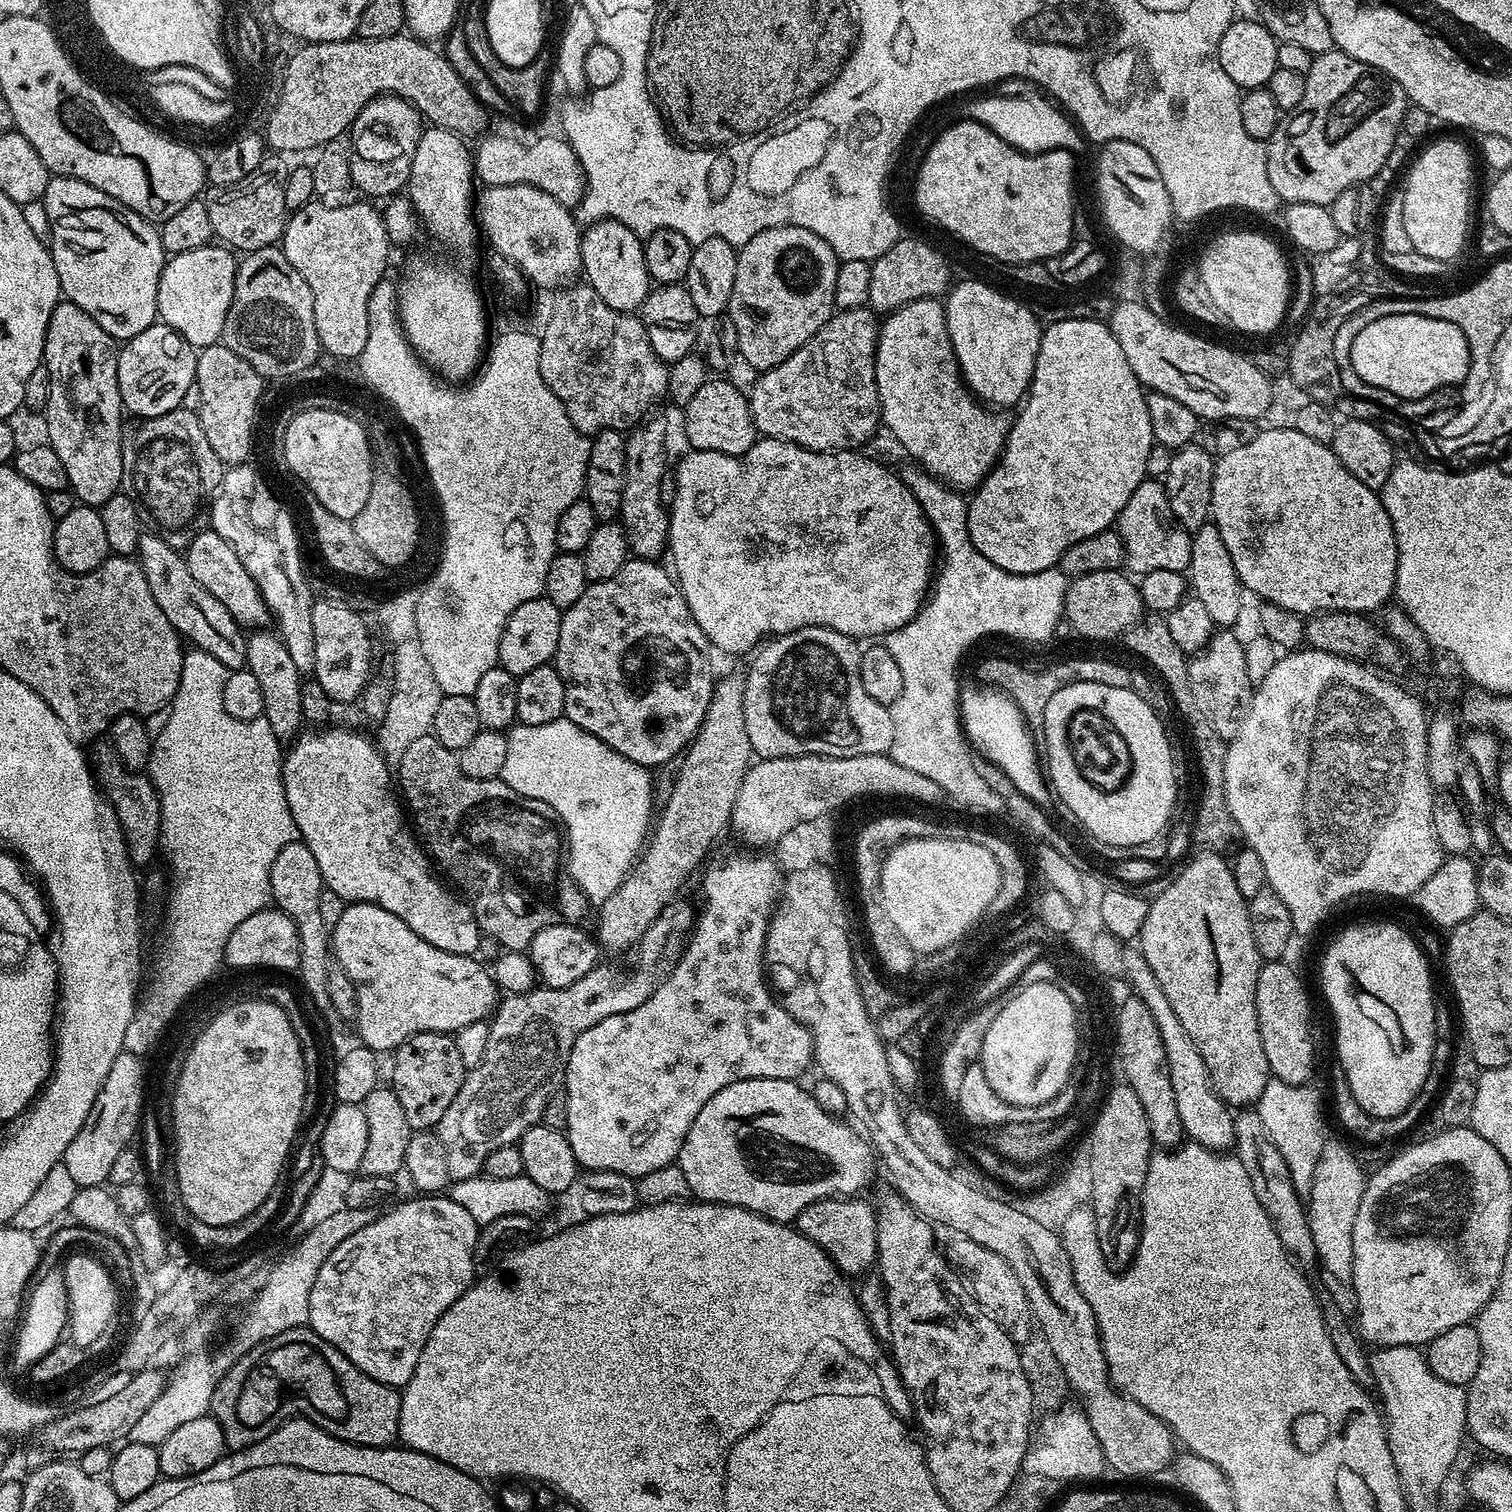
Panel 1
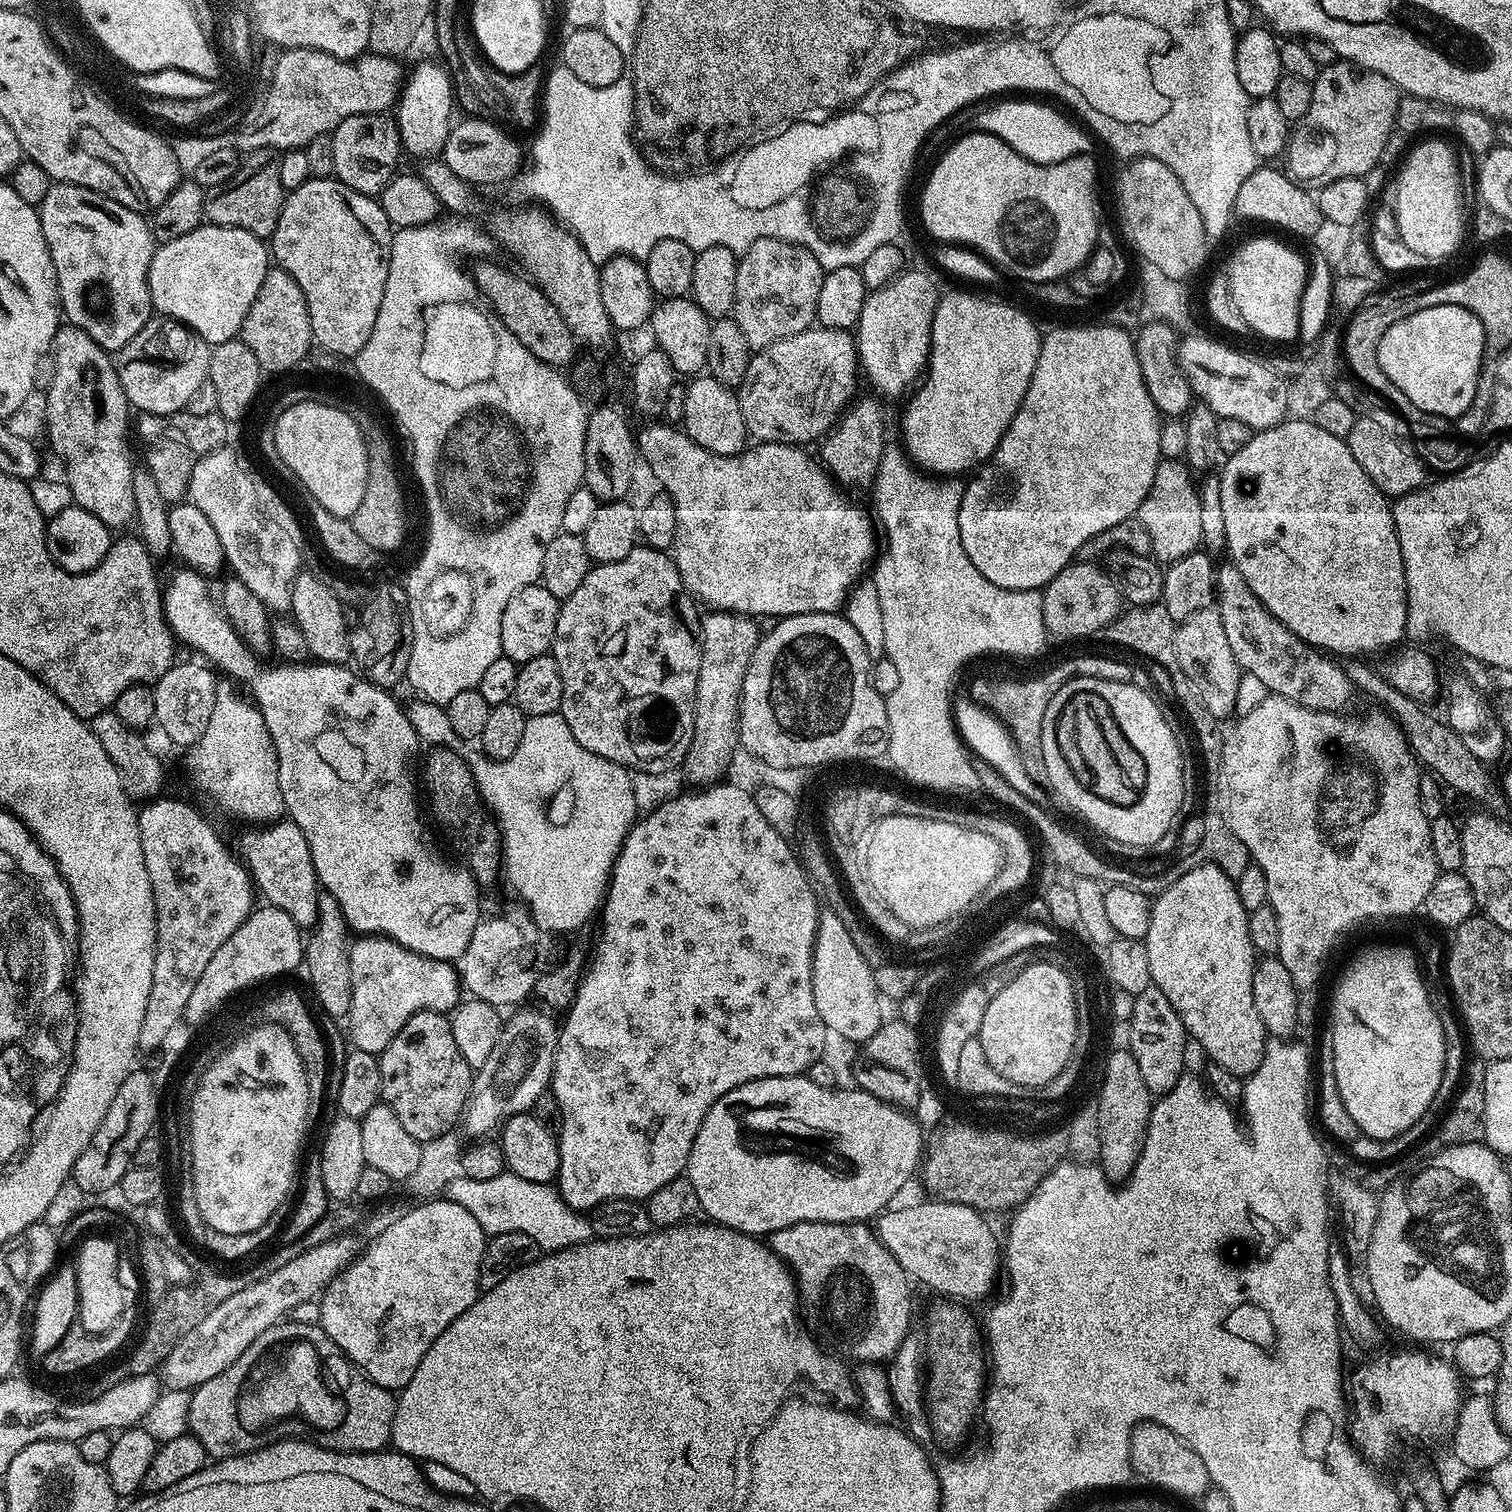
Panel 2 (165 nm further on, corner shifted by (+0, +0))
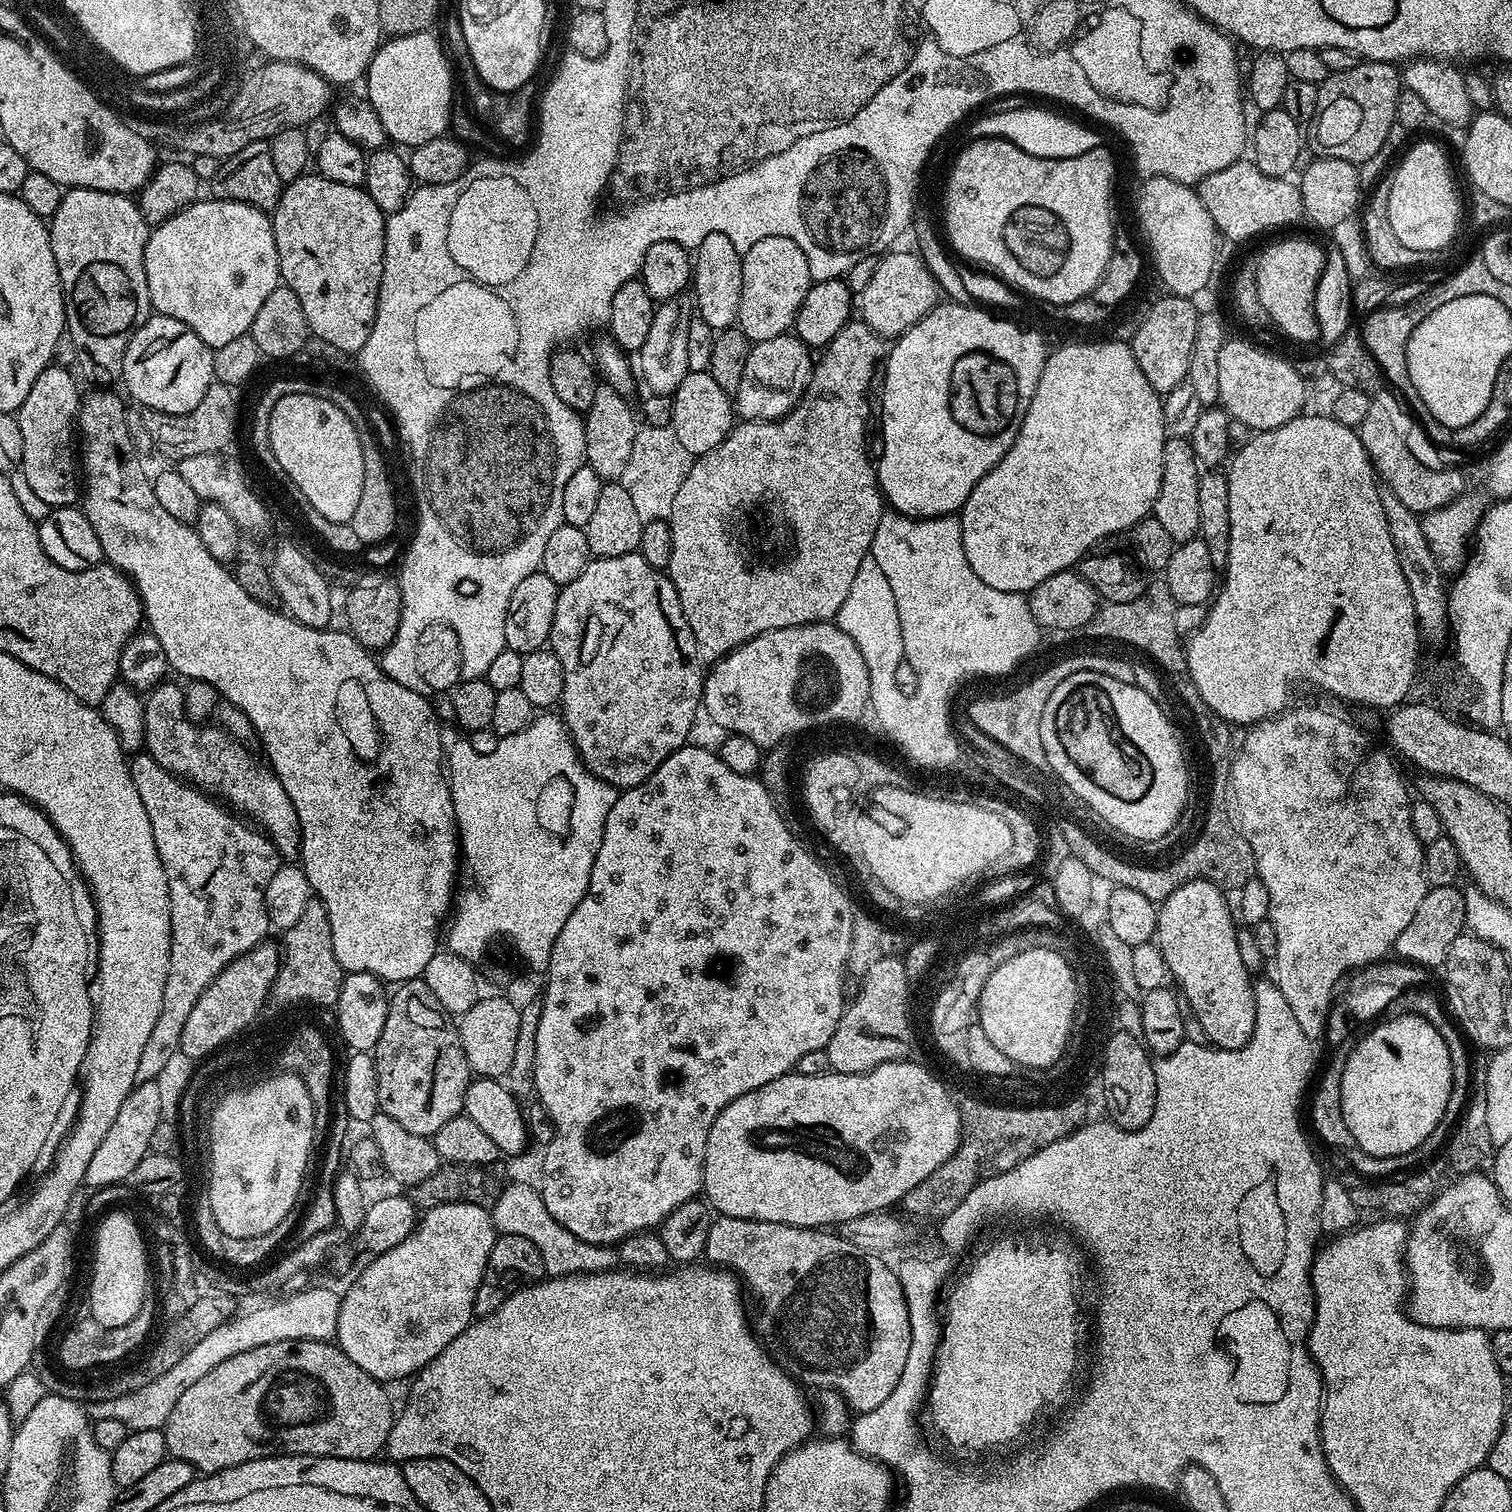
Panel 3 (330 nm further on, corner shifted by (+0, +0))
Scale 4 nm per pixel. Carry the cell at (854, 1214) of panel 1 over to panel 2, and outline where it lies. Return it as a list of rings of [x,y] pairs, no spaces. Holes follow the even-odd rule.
[[[798,1222],[771,1233],[770,1247],[788,1265],[795,1279],[799,1307],[808,1311],[802,1316],[807,1331],[833,1353],[841,1352],[836,1354],[845,1361],[856,1360],[857,1365],[891,1361],[900,1345],[909,1339],[908,1327],[912,1324],[909,1277],[867,1223]]]

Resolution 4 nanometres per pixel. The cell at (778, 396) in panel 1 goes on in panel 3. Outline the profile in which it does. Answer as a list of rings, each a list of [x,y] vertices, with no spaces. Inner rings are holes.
[[[795,335],[755,341],[749,347],[746,370],[742,370],[742,382],[738,382],[738,390],[734,393],[735,415],[744,422],[782,419],[803,398],[813,367],[813,353]]]

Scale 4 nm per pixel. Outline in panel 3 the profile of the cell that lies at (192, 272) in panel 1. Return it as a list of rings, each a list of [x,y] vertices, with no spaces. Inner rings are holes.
[[[197,199],[189,208],[174,214],[174,218],[155,225],[149,231],[144,269],[153,309],[161,316],[178,318],[178,322],[190,326],[202,342],[215,350],[226,346],[226,342],[234,342],[234,338],[249,335],[262,302],[270,298],[275,288],[281,287],[282,281],[269,213],[246,202],[204,199]]]

